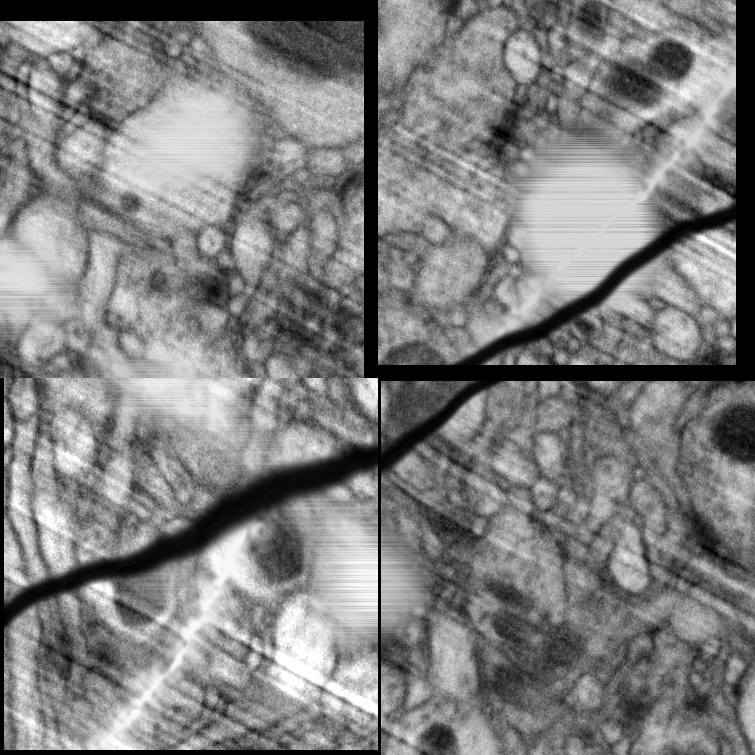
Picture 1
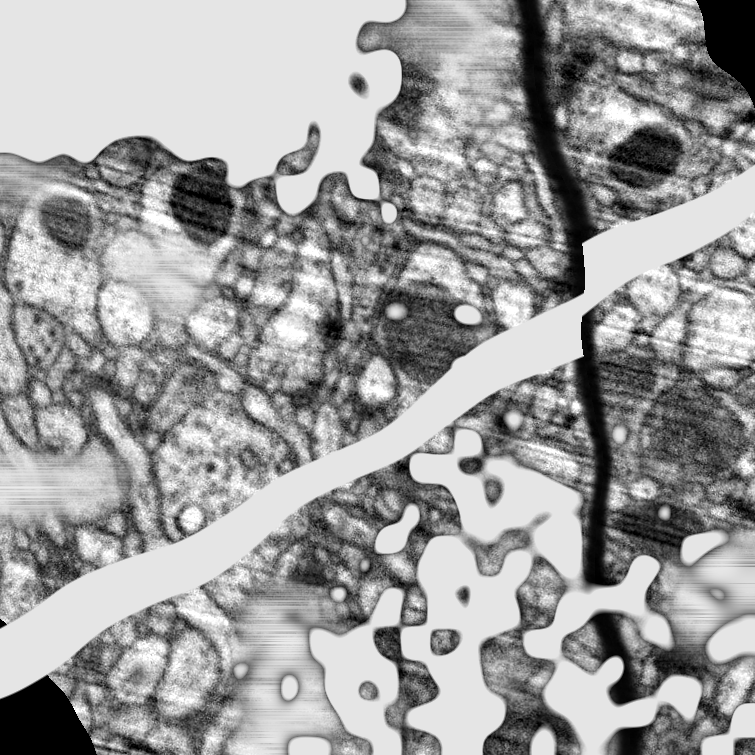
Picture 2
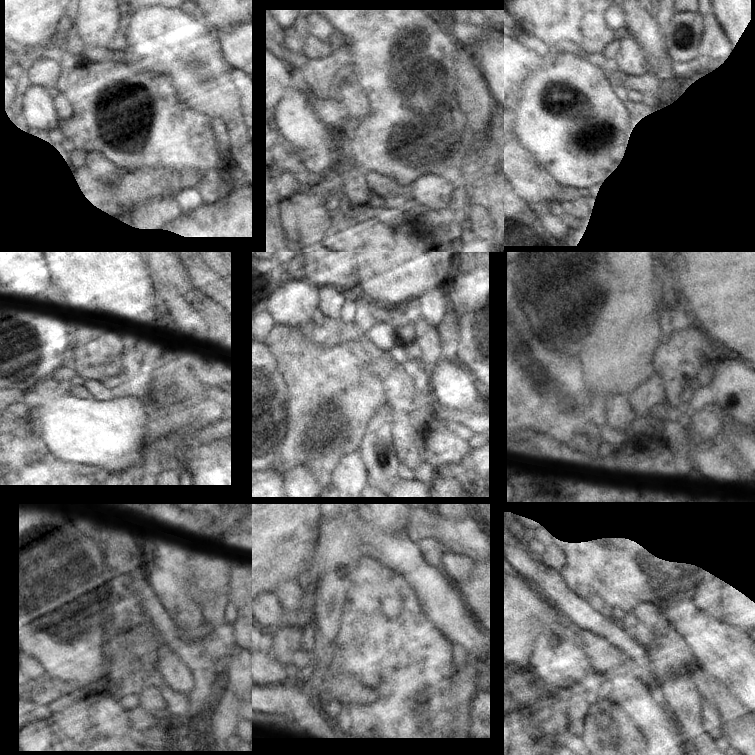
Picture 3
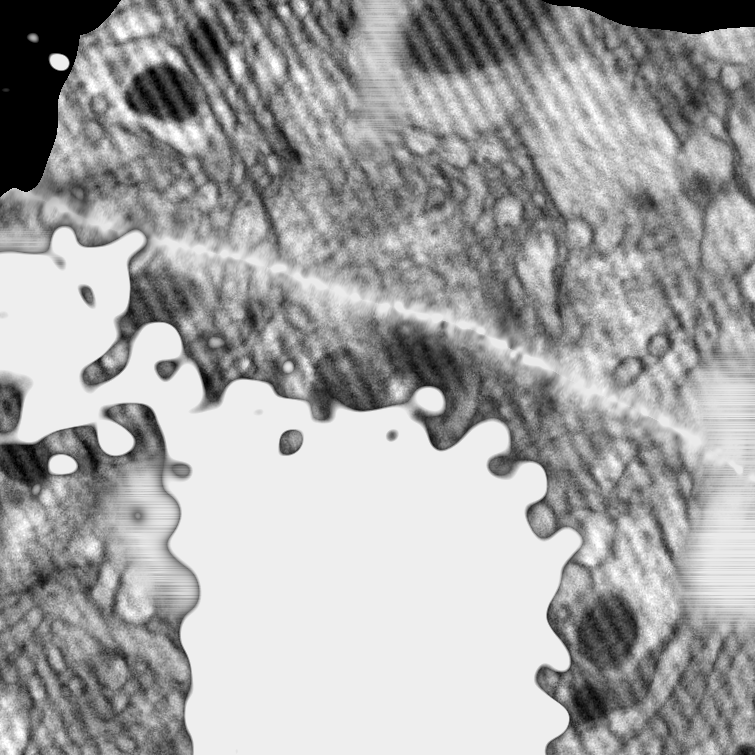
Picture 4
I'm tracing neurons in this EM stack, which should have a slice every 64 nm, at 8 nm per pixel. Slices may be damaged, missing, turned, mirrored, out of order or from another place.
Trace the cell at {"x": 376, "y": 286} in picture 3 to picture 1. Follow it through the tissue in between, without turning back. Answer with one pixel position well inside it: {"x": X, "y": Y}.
{"x": 450, "y": 271}

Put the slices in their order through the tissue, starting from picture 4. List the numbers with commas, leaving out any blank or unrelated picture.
4, 1, 2, 3

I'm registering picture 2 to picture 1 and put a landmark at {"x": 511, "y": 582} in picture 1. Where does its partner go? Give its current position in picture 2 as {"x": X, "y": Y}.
{"x": 416, "y": 106}

